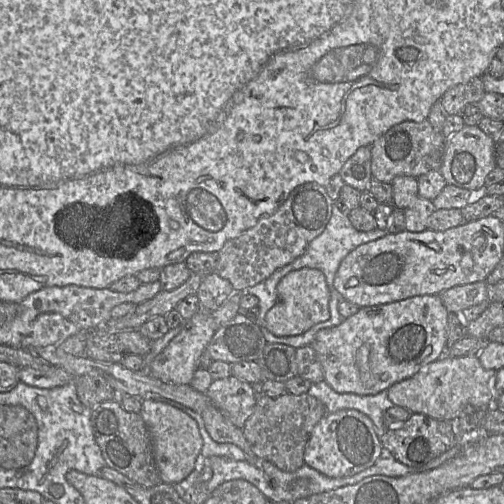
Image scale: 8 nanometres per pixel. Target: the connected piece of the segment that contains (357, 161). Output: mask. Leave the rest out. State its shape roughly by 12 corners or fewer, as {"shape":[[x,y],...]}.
{"shape":[[371,147],[359,148],[338,175],[366,191],[372,179]]}

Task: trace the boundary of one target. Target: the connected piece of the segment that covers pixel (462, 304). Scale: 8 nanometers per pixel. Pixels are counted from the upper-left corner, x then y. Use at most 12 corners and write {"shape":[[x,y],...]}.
{"shape":[[486,281],[454,286],[438,296],[449,313],[484,302]]}

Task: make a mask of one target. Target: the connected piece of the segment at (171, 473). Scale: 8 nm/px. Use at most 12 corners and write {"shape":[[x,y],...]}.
{"shape":[[153,399],[140,416],[161,482],[181,482],[203,446],[196,421]]}

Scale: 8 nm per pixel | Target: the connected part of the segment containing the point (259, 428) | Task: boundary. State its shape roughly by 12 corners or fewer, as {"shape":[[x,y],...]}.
{"shape":[[304,393],[258,395],[242,431],[282,471],[304,463],[324,404]]}

